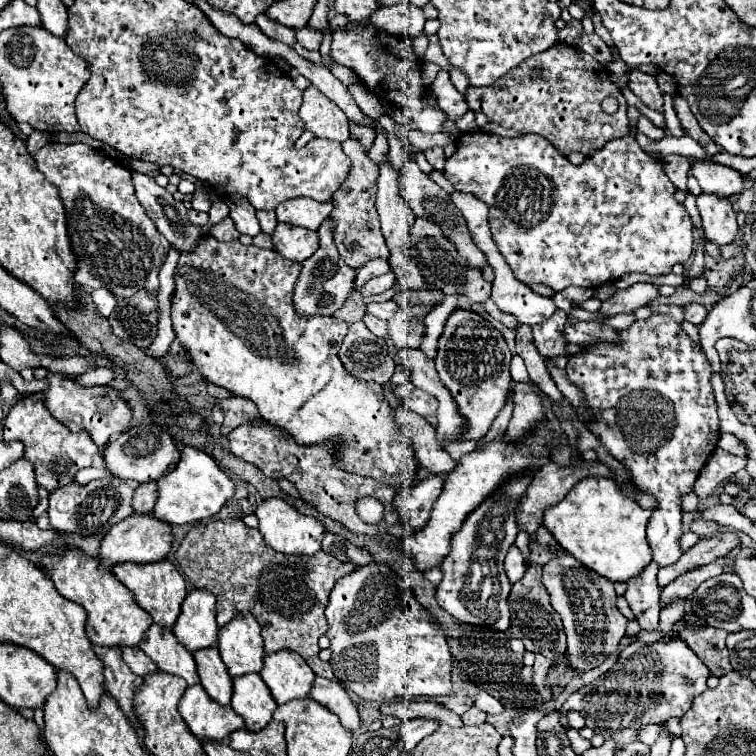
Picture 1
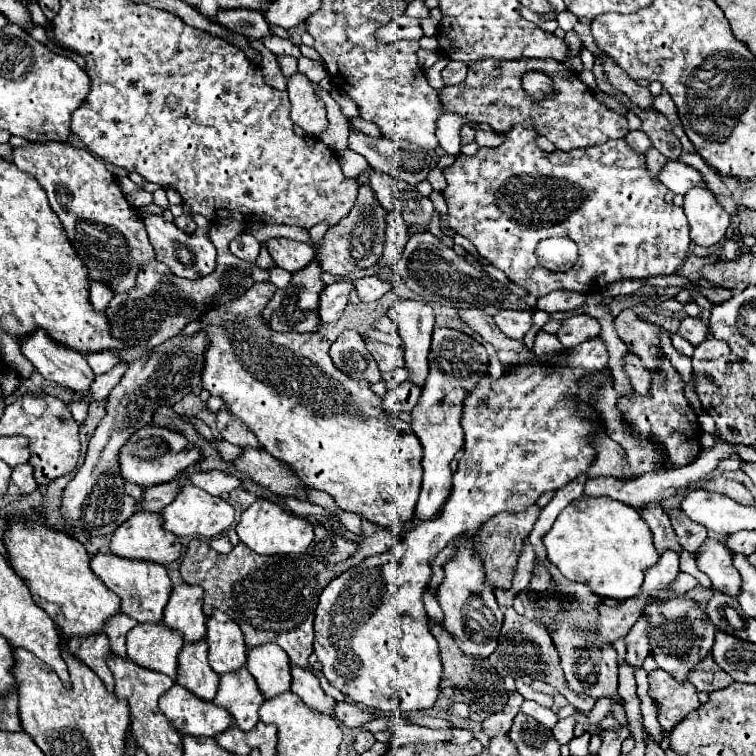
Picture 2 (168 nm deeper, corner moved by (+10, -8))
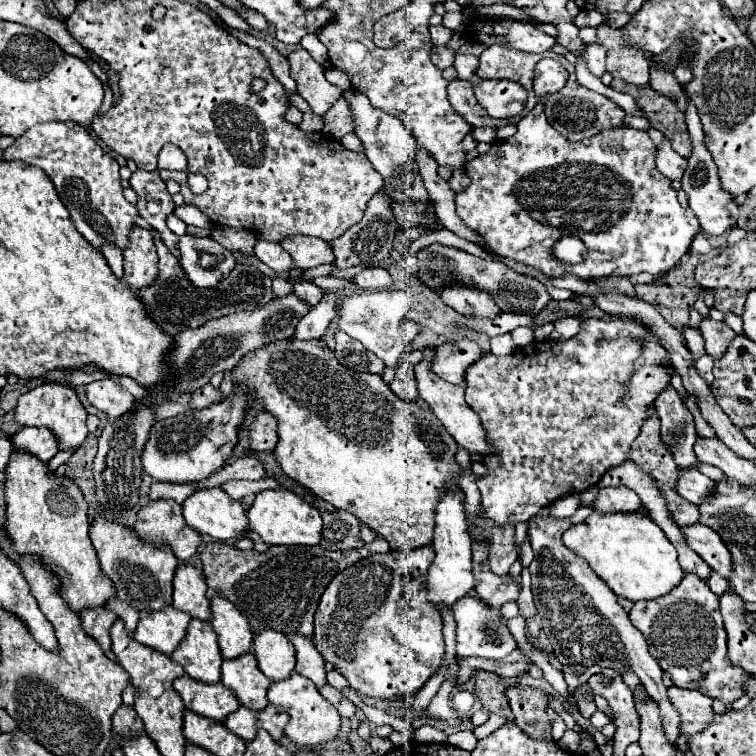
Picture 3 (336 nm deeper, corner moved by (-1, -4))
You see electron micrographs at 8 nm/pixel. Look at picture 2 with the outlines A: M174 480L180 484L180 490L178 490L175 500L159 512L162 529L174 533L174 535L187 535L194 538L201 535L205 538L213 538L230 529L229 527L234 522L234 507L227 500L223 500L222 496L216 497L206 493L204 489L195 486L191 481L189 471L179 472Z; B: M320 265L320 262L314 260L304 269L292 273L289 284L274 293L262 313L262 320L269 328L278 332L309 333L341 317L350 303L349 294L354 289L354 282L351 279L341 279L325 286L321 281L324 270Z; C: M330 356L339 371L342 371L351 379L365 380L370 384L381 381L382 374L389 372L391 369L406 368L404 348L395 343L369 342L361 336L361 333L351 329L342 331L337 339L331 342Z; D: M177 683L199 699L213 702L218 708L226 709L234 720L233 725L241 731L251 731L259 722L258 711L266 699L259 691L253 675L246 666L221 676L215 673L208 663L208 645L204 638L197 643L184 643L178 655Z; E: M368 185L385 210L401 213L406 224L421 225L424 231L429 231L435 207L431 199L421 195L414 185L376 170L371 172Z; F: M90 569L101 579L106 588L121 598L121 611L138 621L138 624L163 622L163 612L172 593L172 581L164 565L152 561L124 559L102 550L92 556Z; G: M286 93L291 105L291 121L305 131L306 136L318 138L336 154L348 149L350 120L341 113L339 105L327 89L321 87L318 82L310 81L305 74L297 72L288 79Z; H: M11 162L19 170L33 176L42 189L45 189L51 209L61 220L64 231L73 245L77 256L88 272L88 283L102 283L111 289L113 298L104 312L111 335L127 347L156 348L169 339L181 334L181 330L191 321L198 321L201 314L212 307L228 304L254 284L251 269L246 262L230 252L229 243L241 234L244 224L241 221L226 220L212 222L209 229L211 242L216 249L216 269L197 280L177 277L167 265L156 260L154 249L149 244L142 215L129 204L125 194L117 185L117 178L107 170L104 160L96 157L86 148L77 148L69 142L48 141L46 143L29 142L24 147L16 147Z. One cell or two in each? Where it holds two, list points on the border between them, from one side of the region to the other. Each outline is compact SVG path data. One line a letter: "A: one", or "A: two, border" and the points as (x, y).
A: one
B: two, border (326, 286), (317, 298), (317, 317), (322, 323)
C: two, border (366, 340), (365, 347), (382, 373)
D: two, border (220, 676), (217, 689), (212, 701)
E: one
F: one
G: two, border (312, 82), (311, 85), (314, 92), (325, 105), (328, 120), (327, 128), (318, 138)
H: two, border (155, 260), (149, 261), (140, 269), (132, 288), (113, 294)

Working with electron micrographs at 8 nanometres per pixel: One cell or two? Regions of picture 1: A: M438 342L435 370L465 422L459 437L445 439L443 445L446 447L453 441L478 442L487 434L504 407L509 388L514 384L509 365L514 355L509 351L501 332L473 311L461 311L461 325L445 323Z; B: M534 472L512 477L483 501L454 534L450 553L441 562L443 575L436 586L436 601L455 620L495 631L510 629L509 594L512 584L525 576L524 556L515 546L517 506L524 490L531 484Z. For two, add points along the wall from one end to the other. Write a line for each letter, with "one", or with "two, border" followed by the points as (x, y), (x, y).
A: one
B: two, border (513, 543), (503, 560), (503, 568), (511, 584)

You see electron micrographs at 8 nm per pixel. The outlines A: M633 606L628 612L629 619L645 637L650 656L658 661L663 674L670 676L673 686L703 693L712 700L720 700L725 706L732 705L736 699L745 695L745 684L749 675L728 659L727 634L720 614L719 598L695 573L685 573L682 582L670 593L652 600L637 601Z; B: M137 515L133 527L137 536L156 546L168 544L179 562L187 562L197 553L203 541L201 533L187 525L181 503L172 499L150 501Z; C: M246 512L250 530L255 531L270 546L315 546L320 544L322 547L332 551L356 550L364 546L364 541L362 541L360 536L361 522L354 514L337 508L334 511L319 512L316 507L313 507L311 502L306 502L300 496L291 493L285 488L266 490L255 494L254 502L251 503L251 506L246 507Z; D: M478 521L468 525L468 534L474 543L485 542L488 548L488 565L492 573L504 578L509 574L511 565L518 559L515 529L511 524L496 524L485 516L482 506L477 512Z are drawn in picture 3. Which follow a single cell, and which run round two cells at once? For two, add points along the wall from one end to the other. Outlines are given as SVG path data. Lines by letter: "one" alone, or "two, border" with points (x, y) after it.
A: one
B: one
C: two, border (320, 512), (322, 525), (319, 543)
D: one

